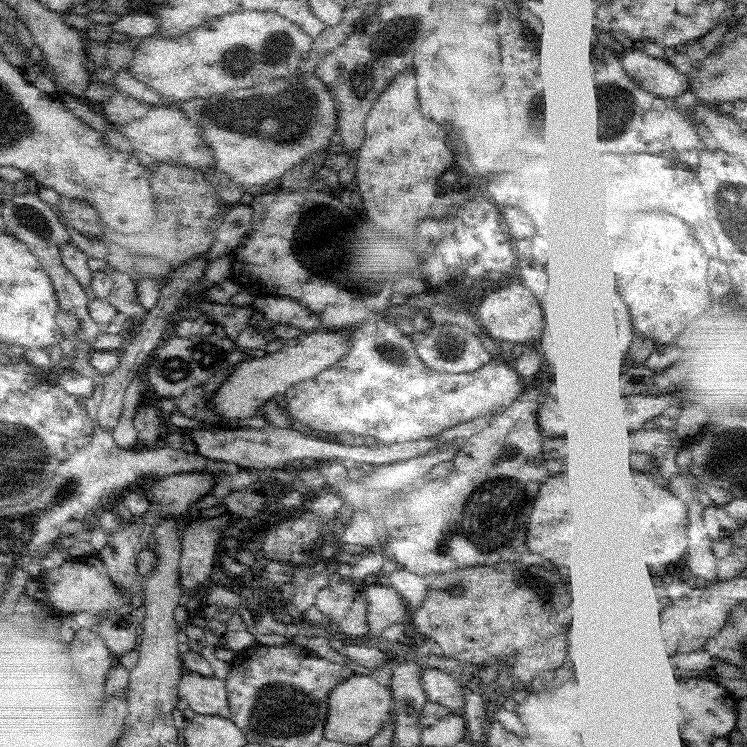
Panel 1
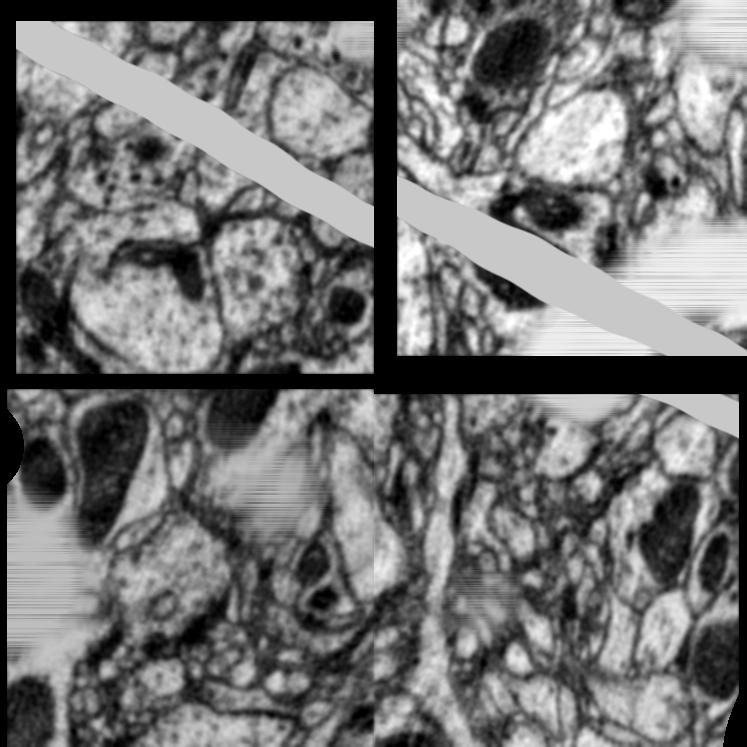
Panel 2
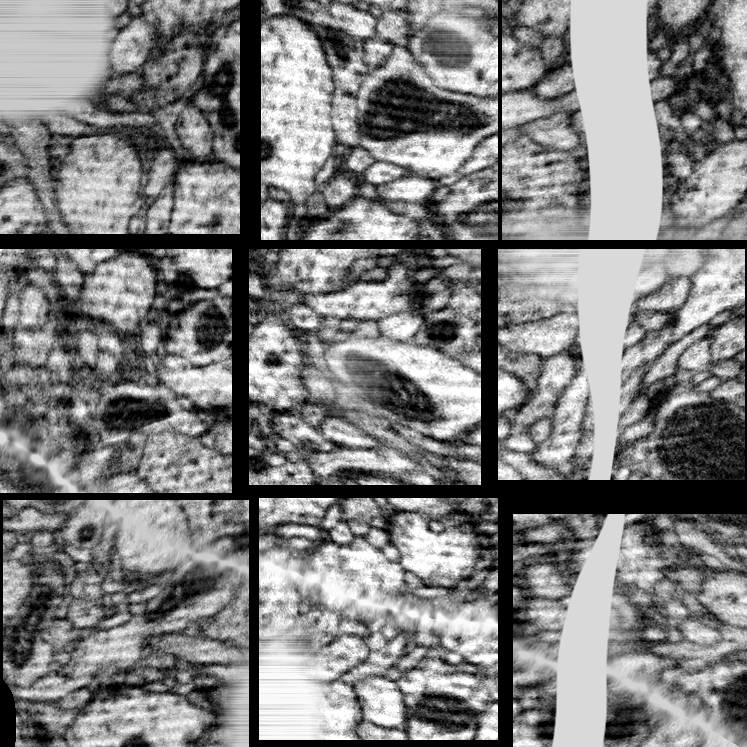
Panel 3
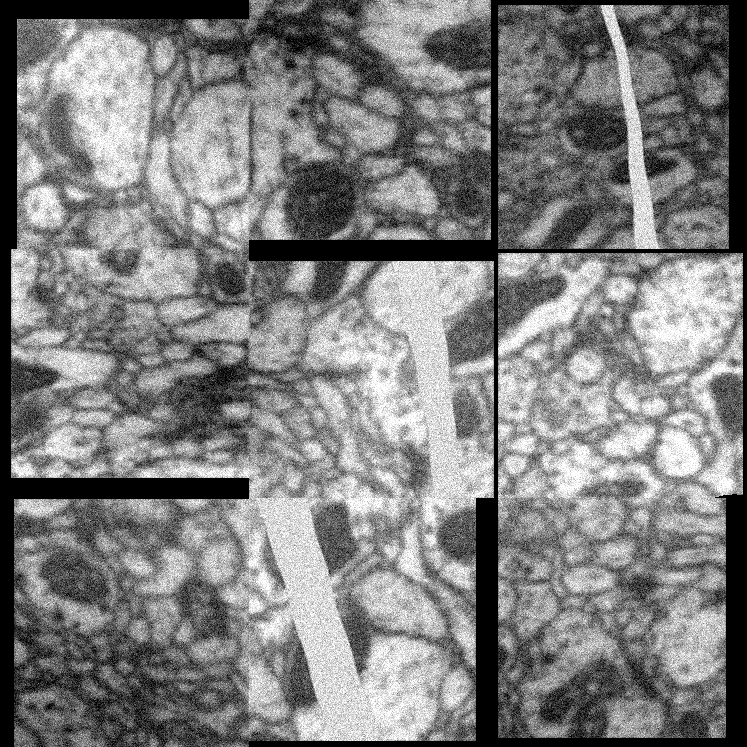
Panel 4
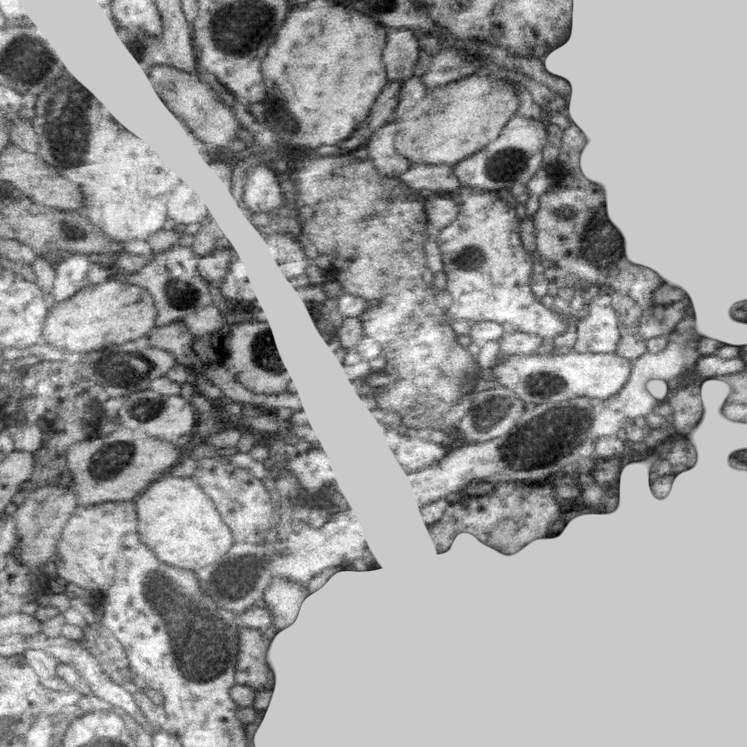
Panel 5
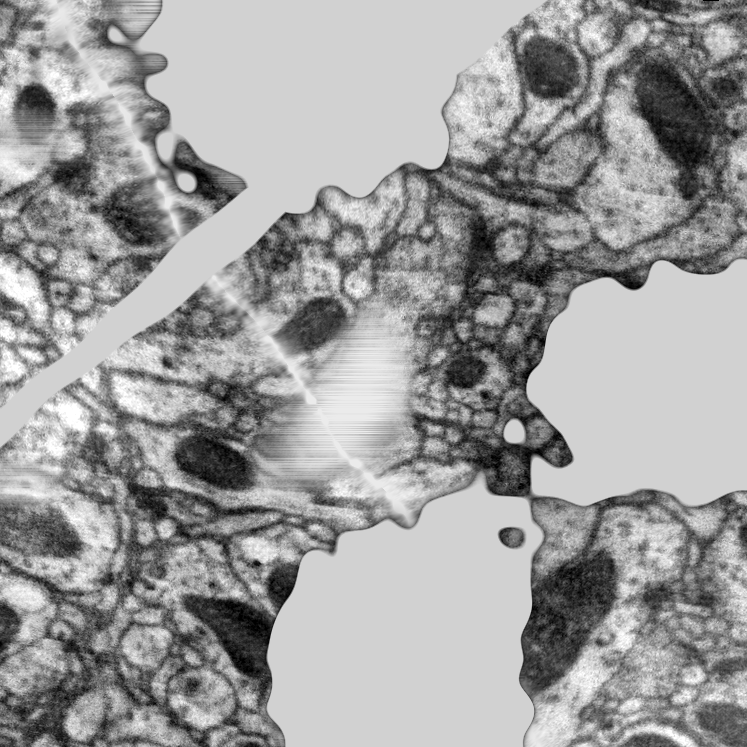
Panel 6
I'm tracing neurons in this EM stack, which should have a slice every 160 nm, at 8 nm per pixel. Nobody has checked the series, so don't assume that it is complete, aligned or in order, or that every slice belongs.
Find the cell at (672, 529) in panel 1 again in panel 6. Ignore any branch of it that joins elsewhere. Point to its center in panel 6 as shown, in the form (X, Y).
(555, 527)

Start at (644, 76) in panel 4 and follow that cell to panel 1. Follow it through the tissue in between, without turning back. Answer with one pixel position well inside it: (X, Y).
(511, 313)

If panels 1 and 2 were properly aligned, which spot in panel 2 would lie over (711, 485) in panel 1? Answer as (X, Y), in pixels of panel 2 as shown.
(548, 66)

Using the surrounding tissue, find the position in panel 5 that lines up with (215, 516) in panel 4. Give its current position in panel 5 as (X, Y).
(433, 258)

